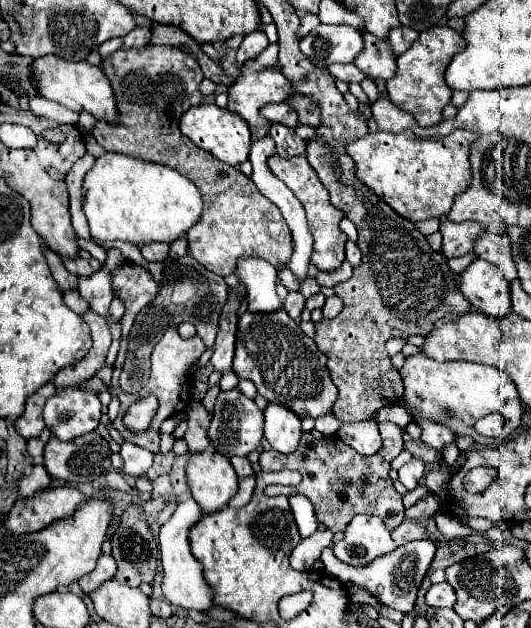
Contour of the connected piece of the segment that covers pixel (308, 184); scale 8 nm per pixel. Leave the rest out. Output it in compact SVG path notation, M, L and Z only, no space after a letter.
M273 155L273 157L269 157L267 163L269 163L269 169L295 193L295 197L305 207L307 223L309 223L313 239L315 239L311 263L317 265L319 271L335 271L335 269L339 269L341 263L345 261L345 243L347 243L347 235L339 229L339 221L345 217L345 213L341 213L341 209L331 205L329 193L321 185L321 181L319 181L317 173L313 171L313 167L309 165L307 157L297 155L293 159L281 159L279 155Z

